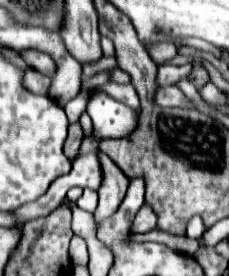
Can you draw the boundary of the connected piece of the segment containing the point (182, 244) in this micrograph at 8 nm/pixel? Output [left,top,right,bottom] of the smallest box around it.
[130,230,198,254]

